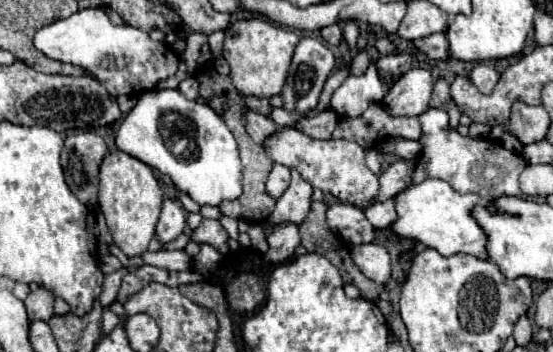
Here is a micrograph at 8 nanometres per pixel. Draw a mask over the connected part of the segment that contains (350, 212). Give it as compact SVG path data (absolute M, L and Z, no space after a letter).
M331 203L327 207L327 223L345 243L371 243L375 237L375 229L363 211L349 203Z

